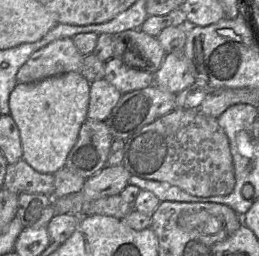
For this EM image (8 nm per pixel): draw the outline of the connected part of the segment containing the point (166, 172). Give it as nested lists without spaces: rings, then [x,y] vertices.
[[[174,109],[125,140],[123,166],[132,176],[166,182],[197,196],[227,196],[233,192],[235,174],[228,137],[217,118],[198,111]]]

